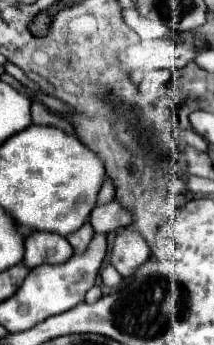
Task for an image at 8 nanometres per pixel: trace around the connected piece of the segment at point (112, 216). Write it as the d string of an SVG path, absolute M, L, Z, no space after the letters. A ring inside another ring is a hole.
M116 197L110 203L106 203L104 207L94 207L90 213L90 223L94 231L102 231L102 233L122 229L130 225L132 221L134 221L132 213Z

